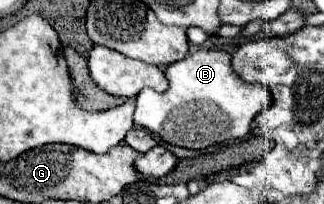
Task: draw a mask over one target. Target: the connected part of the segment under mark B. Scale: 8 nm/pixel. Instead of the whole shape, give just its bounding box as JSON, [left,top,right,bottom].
[135,49,273,149]

